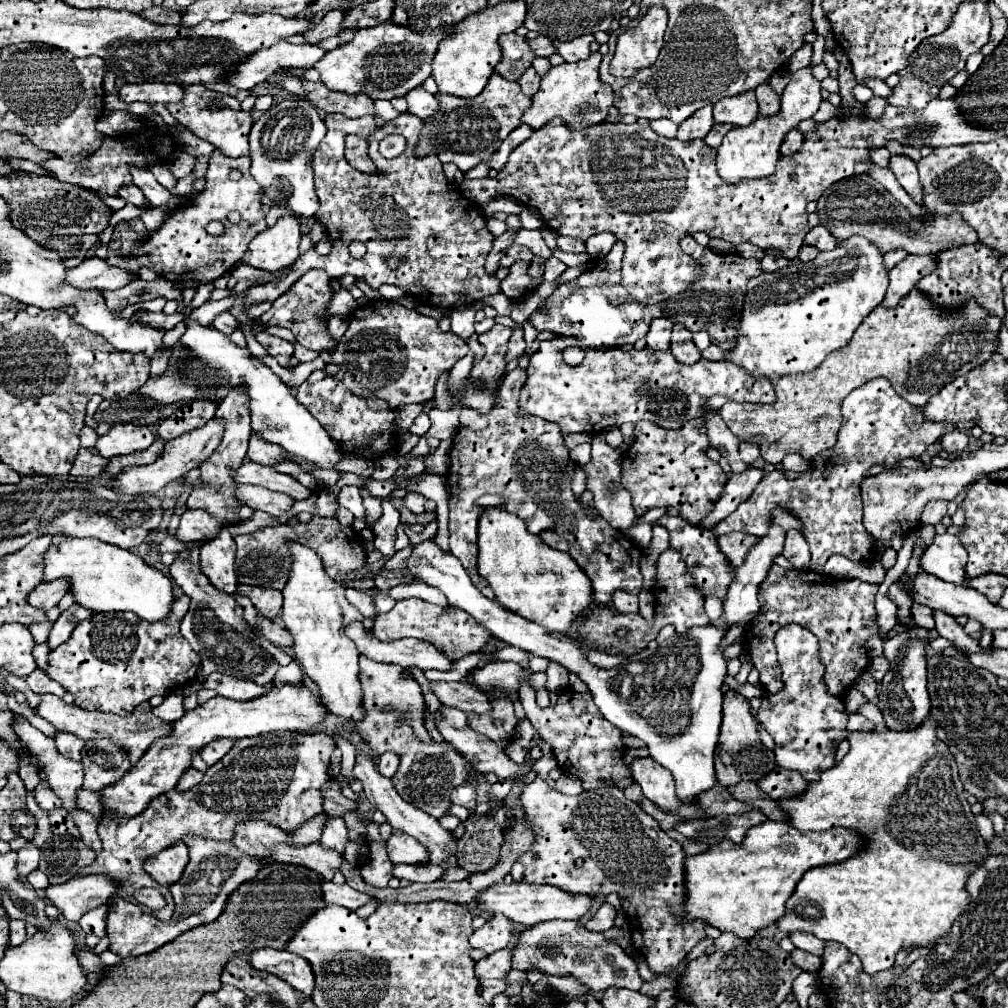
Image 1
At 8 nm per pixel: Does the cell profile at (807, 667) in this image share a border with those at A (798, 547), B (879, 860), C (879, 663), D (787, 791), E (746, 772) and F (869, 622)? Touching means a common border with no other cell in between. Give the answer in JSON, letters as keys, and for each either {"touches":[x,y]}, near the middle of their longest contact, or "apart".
{"A":"apart","B":{"touches":[820,774]},"C":"apart","D":{"touches":[795,770]},"E":{"touches":[774,758]},"F":{"touches":[818,653]}}

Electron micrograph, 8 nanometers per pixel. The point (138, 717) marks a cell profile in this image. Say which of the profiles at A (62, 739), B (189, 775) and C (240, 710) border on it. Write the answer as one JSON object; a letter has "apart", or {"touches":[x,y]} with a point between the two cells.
{"A":{"touches":[71,733]},"B":"apart","C":{"touches":[154,742]}}

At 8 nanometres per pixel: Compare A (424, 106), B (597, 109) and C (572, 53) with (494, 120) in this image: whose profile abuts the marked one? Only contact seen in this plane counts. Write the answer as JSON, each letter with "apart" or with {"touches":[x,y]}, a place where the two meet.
{"A":{"touches":[438,110]},"B":{"touches":[526,109]},"C":"apart"}

